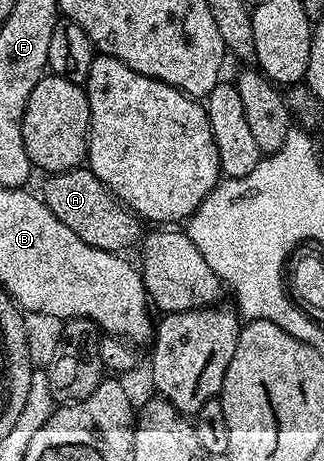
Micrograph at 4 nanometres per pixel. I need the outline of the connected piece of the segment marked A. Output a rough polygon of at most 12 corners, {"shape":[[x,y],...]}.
{"shape":[[89,168],[45,180],[44,201],[84,244],[139,245],[138,215]]}

